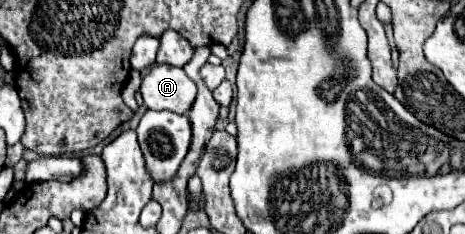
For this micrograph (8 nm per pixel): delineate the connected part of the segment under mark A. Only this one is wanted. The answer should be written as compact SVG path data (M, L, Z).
M158 65L142 79L140 93L148 109L168 109L184 115L196 99L196 83L182 67Z

